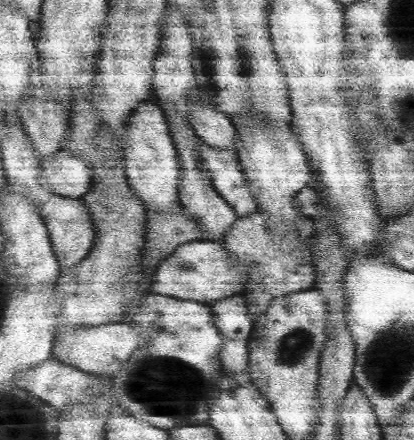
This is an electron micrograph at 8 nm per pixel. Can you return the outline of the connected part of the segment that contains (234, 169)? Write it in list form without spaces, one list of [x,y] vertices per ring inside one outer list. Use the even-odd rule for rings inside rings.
[[[201,140],[199,156],[211,173],[211,185],[230,203],[237,217],[255,213],[257,203],[253,199],[250,181],[245,179],[243,167],[234,150],[213,148]]]

